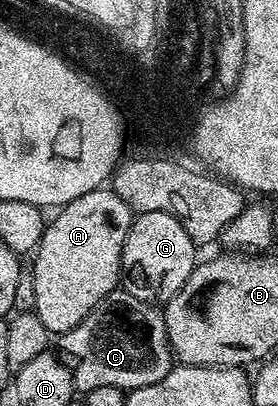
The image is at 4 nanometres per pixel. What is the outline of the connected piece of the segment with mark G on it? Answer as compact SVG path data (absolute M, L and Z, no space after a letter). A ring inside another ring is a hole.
M138 213L131 220L131 228L125 237L121 253L122 290L129 292L141 301L154 304L155 299L170 301L172 297L189 281L197 262L197 244L185 233L185 225L169 213Z

